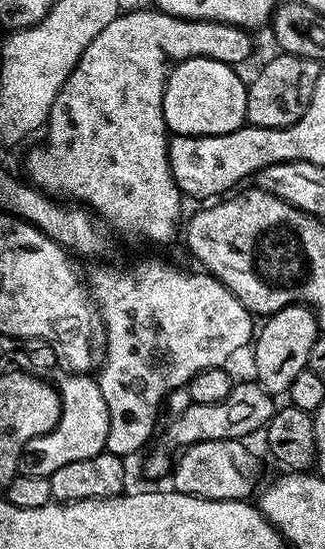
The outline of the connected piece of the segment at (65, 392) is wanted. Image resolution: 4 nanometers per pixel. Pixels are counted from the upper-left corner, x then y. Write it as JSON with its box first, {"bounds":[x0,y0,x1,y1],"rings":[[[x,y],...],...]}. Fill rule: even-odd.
{"bounds":[17,372,109,479],"rings":[[[69,372],[66,375],[66,378],[59,382],[61,415],[57,426],[43,436],[27,440],[17,461],[18,474],[43,476],[48,479],[57,469],[63,468],[63,464],[71,464],[74,460],[87,460],[105,450],[109,427],[107,400],[103,400],[103,392],[96,377],[85,372]]]}

